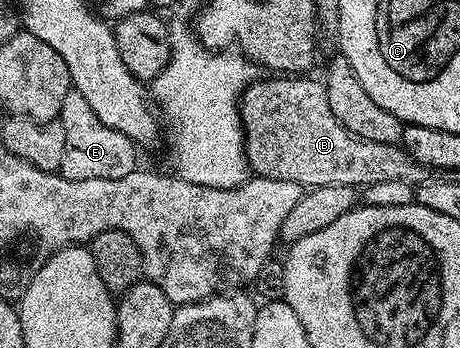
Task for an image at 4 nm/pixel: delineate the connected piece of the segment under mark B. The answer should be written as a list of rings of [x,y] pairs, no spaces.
[[[286,74],[270,79],[274,80],[259,78],[248,85],[238,106],[246,157],[254,176],[296,182],[306,190],[320,186],[352,186],[364,190],[376,182],[408,182],[417,186],[428,179],[428,169],[423,164],[417,164],[398,144],[368,142],[340,126],[340,122],[336,122],[336,114],[332,114],[332,106],[328,106],[326,86],[321,79],[291,78]]]

